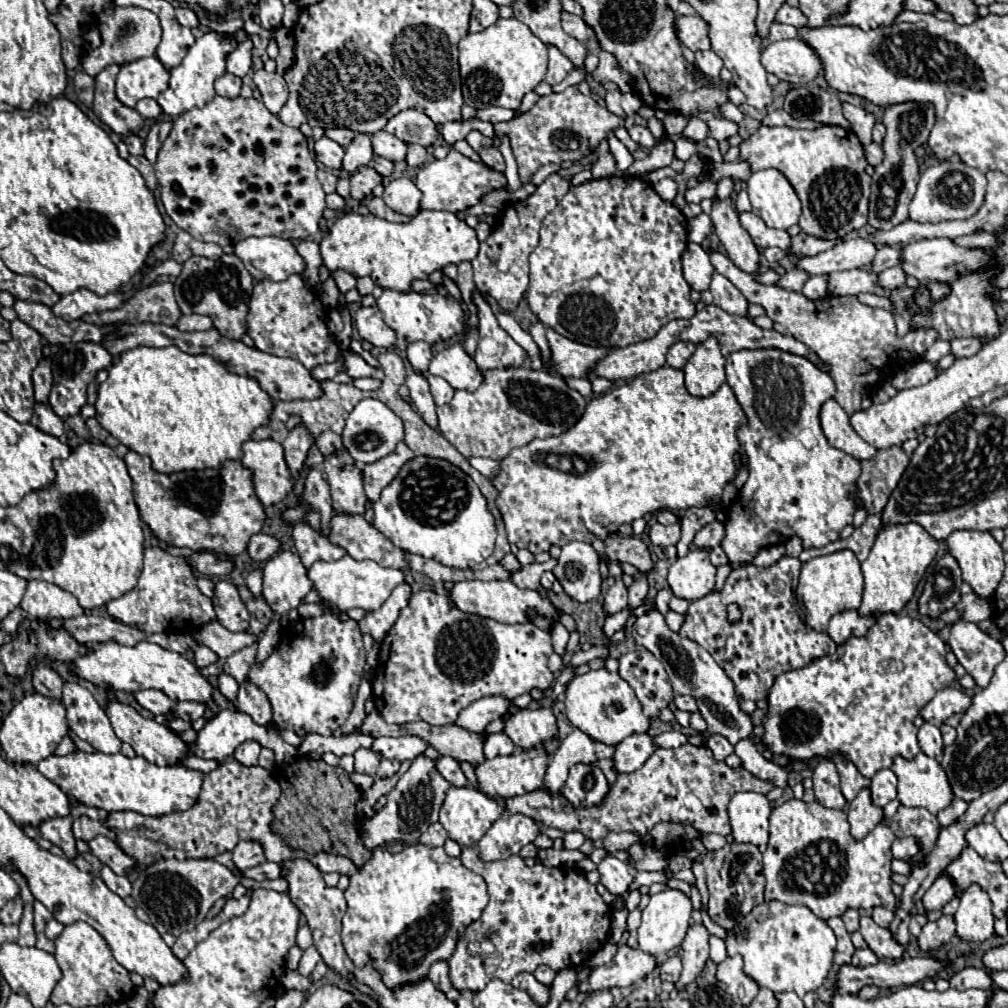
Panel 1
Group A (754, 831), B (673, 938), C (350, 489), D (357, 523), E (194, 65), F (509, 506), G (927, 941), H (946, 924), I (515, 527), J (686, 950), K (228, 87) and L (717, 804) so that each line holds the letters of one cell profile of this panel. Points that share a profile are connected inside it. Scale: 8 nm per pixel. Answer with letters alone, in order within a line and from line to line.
A
B
C
D
E
F I
G H
J
K
L

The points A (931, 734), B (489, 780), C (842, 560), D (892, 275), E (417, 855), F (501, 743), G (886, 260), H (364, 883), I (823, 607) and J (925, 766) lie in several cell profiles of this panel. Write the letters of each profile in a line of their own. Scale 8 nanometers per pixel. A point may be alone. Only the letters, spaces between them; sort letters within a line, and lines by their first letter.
A
B
C I
D
E H
F
G
J

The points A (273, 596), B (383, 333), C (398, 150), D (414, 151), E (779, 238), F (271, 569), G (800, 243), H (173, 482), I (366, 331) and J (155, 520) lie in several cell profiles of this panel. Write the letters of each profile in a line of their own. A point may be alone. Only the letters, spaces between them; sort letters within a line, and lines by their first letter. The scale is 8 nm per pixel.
A F
B I
C
D
E
G
H J

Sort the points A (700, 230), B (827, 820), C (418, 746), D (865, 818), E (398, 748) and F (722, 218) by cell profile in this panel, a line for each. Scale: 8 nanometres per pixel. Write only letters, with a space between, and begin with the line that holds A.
A
B
C E
D
F

